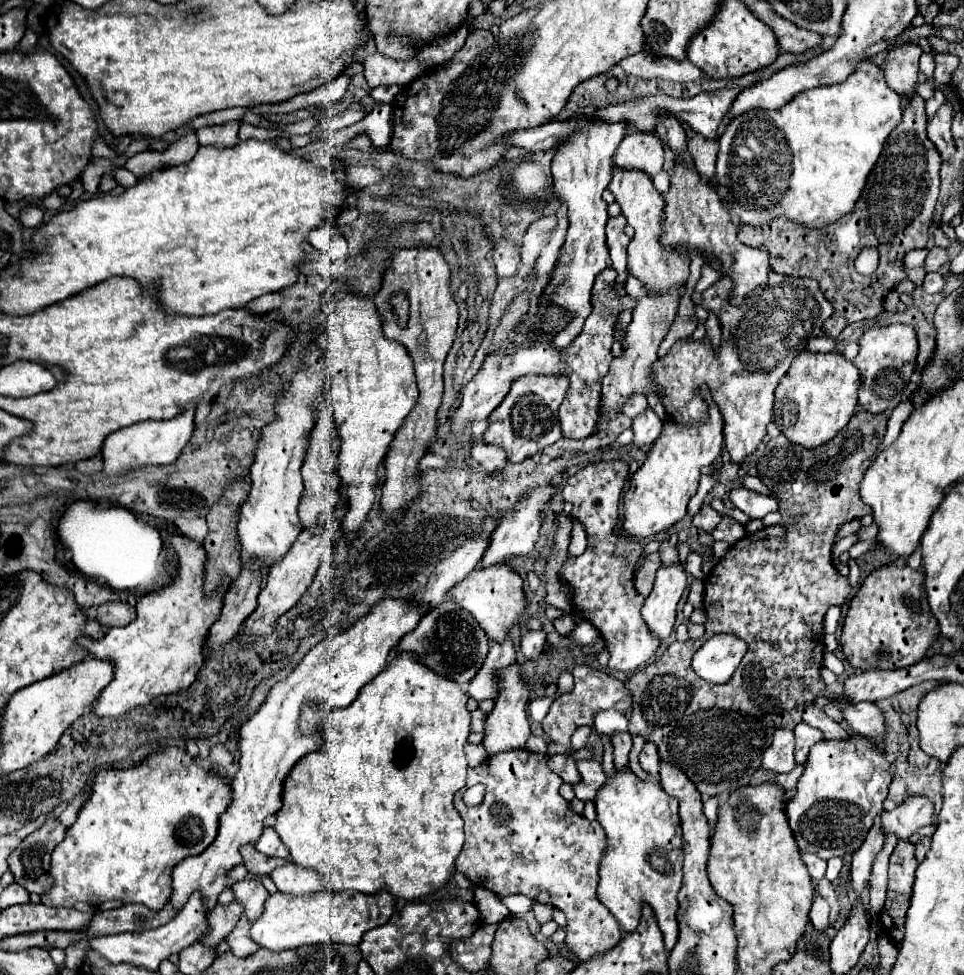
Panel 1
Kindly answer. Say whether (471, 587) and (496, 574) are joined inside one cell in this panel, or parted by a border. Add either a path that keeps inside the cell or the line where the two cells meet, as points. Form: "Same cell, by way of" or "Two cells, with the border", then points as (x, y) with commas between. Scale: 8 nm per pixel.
Same cell, by way of (482, 579)

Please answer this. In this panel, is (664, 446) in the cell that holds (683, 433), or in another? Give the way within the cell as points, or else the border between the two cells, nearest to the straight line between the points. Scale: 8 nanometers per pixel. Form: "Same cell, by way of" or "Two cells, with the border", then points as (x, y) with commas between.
Same cell, by way of (673, 442)

